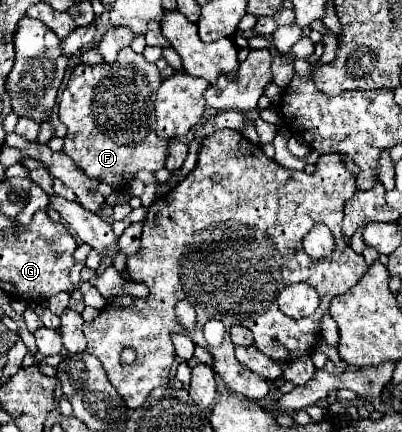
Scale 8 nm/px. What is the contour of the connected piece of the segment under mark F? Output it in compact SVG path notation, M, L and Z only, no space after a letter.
M125 47L113 65L109 63L77 65L67 81L67 87L59 103L59 119L69 131L65 137L63 151L89 177L101 179L103 183L111 183L117 189L125 189L129 181L135 179L135 173L141 169L157 171L165 167L169 141L159 139L155 133L155 95L159 85L161 85L159 69L153 63L149 63L143 55L137 55L131 47Z

